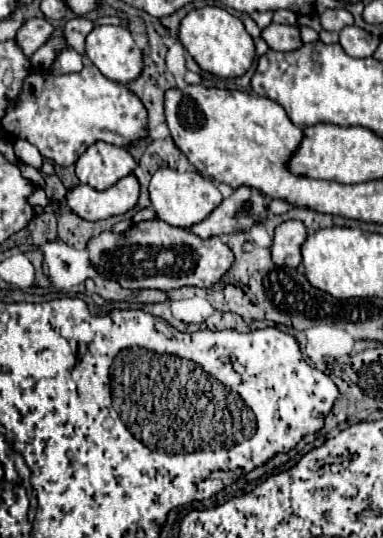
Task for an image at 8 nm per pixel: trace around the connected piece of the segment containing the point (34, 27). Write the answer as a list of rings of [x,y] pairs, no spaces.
[[[28,19],[16,33],[16,43],[26,57],[32,57],[52,35],[54,27],[46,19]]]

